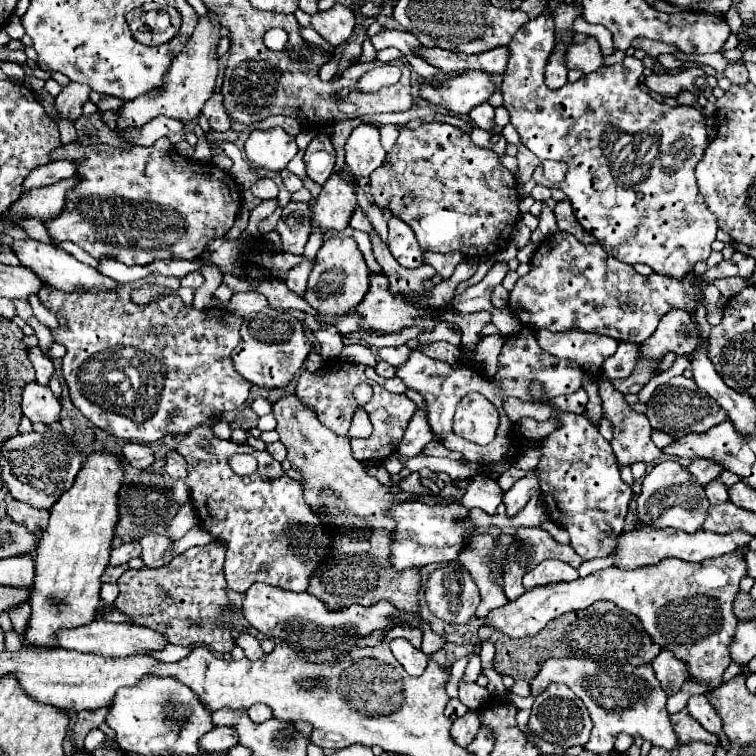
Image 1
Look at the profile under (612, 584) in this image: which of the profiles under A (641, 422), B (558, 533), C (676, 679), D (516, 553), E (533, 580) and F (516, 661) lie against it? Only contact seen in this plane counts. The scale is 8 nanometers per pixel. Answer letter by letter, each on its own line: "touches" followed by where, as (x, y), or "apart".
A: apart
B: apart
C: touches (677, 659)
D: touches (518, 597)
E: touches (553, 582)
F: touches (580, 609)

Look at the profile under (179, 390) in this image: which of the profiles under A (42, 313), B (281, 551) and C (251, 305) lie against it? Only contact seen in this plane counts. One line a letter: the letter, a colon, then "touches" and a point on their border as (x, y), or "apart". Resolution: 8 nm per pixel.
A: touches (49, 311)
B: touches (195, 428)
C: touches (234, 312)

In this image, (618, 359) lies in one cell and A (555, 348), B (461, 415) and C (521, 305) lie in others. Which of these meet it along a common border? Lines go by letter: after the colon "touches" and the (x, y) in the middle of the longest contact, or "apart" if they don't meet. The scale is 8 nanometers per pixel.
A: touches (609, 356)
B: apart
C: touches (630, 341)

